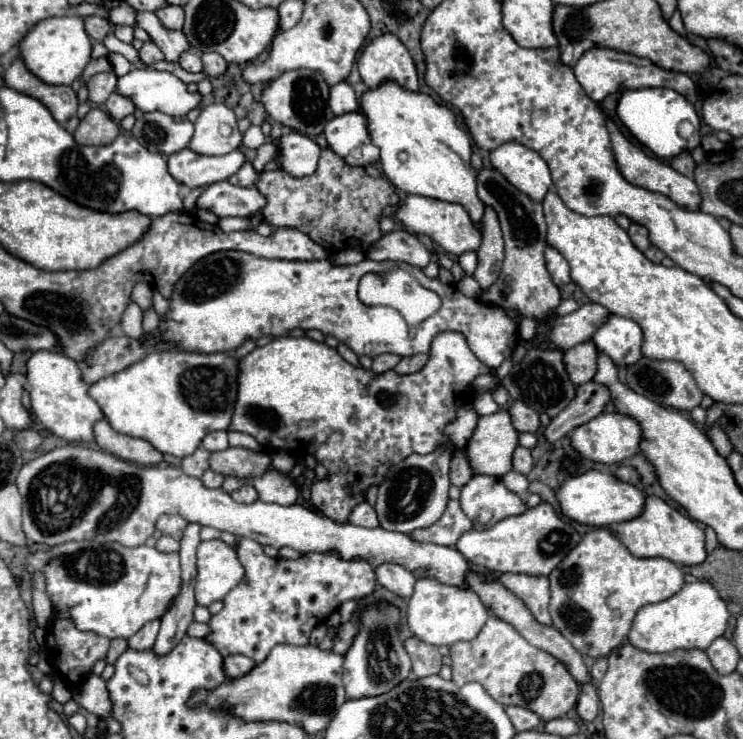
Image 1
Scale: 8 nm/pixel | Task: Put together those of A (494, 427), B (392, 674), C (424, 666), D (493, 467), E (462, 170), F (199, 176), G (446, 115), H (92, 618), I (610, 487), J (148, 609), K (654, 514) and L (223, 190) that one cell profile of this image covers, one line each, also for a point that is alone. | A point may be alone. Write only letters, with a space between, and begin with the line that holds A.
A D
B
C
E G
F
H J
I
K
L

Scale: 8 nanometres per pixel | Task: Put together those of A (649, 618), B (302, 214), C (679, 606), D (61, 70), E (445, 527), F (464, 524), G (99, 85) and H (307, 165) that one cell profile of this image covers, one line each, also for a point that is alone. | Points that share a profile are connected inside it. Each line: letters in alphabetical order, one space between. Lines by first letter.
A C
B
D
E F
G
H

